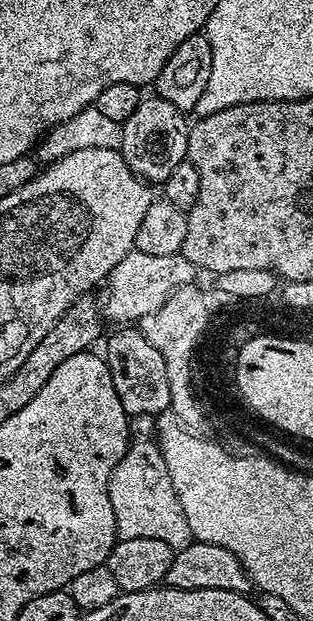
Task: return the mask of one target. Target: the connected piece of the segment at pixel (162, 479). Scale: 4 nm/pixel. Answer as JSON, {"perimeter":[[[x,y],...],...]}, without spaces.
{"perimeter":[[[134,415],[129,421],[129,448],[127,453],[115,465],[109,478],[109,496],[111,509],[115,509],[115,525],[120,538],[155,537],[155,541],[167,541],[173,552],[183,550],[191,542],[189,526],[183,517],[183,505],[171,485],[171,473],[167,473],[167,461],[163,461],[163,453],[155,438],[155,419],[152,415]]]}

